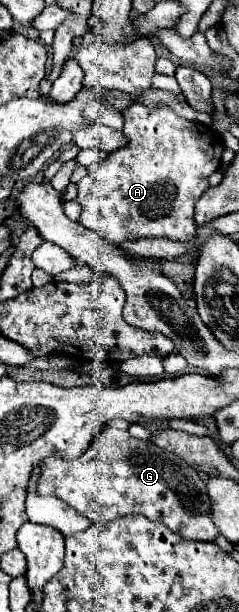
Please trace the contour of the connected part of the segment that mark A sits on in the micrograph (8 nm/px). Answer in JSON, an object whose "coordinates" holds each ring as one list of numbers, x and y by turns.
{"coordinates":[[133,104,129,106,127,110,123,110,123,118,125,118,125,126,123,126,123,132,127,134,129,138,129,144,121,150,115,150,111,152,105,160,93,164,87,168,87,176,83,180,79,180,77,184,77,202,81,204,83,212,81,212,81,218,79,222,85,226,85,228,91,228,95,230,99,236,103,236,107,242,119,246,121,242,125,240,139,240,139,238,169,238,169,240,177,240,177,242,187,242,191,248,189,252,195,250,195,234,197,234,197,224,195,224,195,218,193,218,193,210,195,210,195,202,203,196,203,192,209,188,209,182,207,178,221,166,221,154,223,154,223,138,217,130,211,130,209,126,203,126,203,124,195,124,195,122,189,122,185,118,179,118,173,110,161,106,157,110,149,110,141,104]]}

